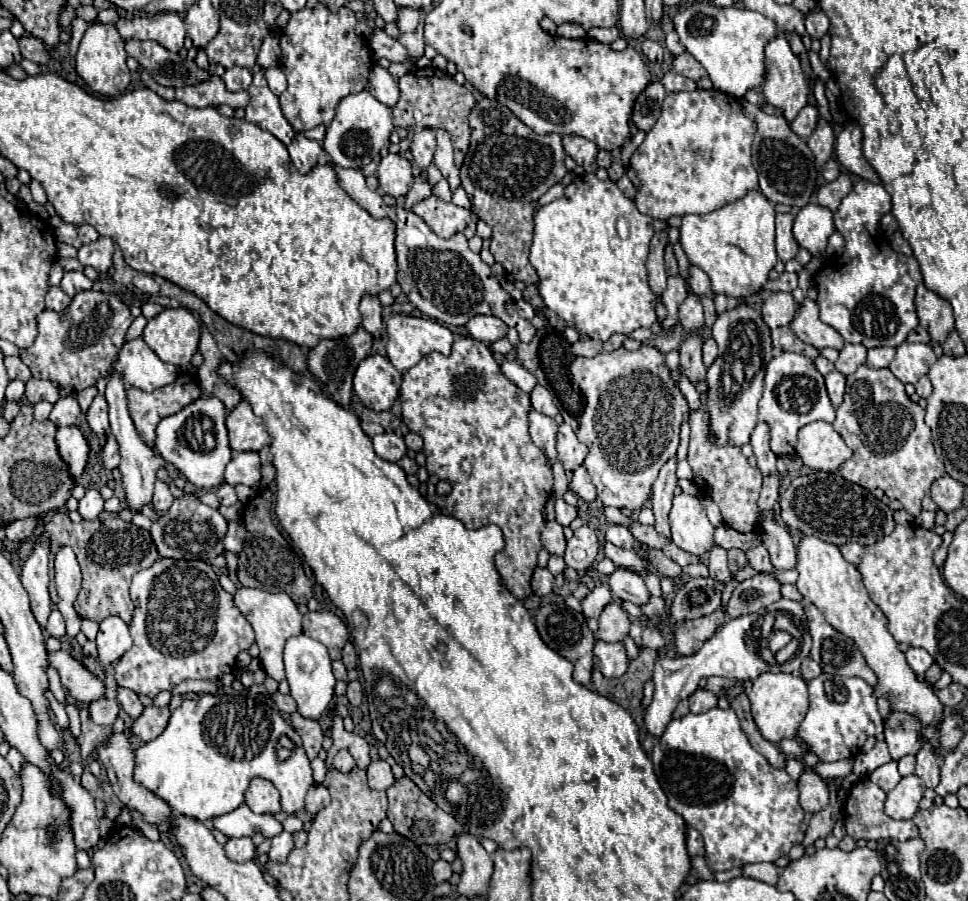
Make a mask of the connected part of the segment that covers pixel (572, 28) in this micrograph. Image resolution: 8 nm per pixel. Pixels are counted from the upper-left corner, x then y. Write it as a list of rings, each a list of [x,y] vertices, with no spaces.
[[[567,24],[567,28],[559,28],[557,34],[563,38],[587,38],[587,32],[577,24]]]

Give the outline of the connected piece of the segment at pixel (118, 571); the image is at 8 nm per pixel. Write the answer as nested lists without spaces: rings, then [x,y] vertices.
[[[55,512],[45,522],[43,536],[49,538],[49,558],[51,558],[51,564],[53,564],[53,558],[57,554],[57,550],[63,548],[63,546],[73,548],[73,552],[77,556],[77,562],[79,562],[81,572],[83,572],[83,590],[79,592],[77,602],[75,602],[75,610],[79,612],[79,616],[87,618],[87,620],[93,620],[93,622],[101,622],[103,618],[115,614],[115,616],[121,616],[129,624],[131,622],[131,614],[133,614],[133,602],[129,598],[131,578],[139,570],[149,568],[155,560],[159,560],[159,554],[157,554],[157,548],[153,544],[151,534],[147,530],[137,528],[131,522],[123,522],[119,518],[119,514],[113,514],[113,512],[101,512],[99,518],[95,518],[95,520],[81,520],[79,524],[71,522],[65,512]]]

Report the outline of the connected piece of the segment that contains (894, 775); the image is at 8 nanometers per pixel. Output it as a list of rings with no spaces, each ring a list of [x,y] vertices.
[[[891,760],[891,762],[879,766],[869,778],[871,778],[871,782],[875,782],[877,786],[881,786],[885,792],[889,792],[889,790],[893,790],[893,788],[899,784],[901,774],[897,772],[897,762]]]

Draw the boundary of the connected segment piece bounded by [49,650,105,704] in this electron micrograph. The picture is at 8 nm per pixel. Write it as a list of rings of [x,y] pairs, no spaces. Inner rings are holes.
[[[49,652],[49,662],[59,670],[63,686],[69,690],[69,696],[77,702],[91,704],[103,698],[105,686],[97,676],[93,676],[81,662],[77,662],[69,652]]]

